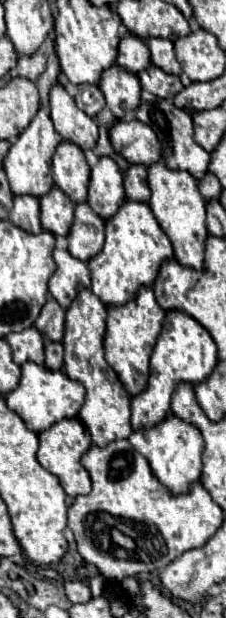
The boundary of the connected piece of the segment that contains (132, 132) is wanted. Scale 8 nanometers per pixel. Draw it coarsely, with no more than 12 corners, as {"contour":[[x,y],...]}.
{"contour":[[138,119],[108,129],[114,151],[148,167],[162,159],[158,137]]}

